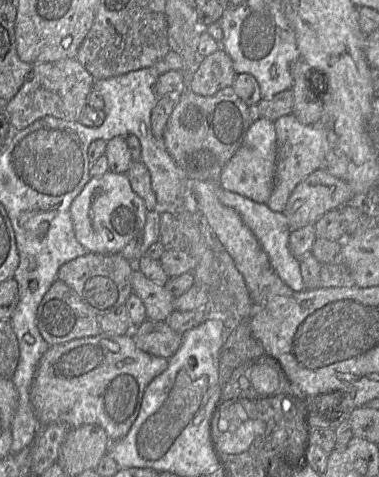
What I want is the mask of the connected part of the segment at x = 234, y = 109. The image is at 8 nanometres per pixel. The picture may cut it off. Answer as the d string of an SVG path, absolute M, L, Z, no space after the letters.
M226 87L213 96L197 95L186 90L176 98L162 141L176 165L189 179L219 182L225 165L241 146L251 124L249 106L233 87Z

